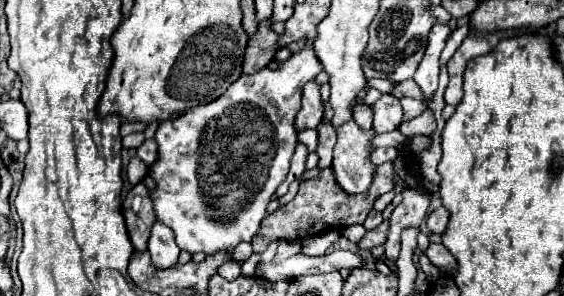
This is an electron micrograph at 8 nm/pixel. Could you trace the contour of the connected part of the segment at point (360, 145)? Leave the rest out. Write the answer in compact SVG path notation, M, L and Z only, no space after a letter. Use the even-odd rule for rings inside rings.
M353 120L343 124L337 132L337 144L333 148L333 174L337 184L349 192L359 194L371 186L375 166L369 160L373 130L363 132Z

